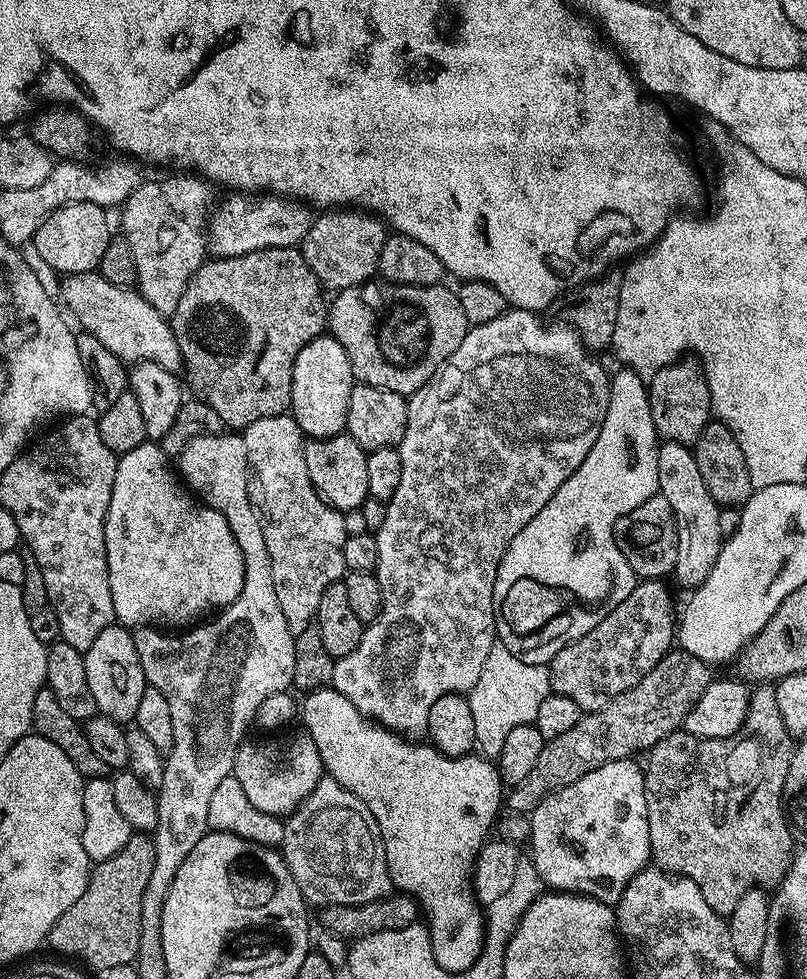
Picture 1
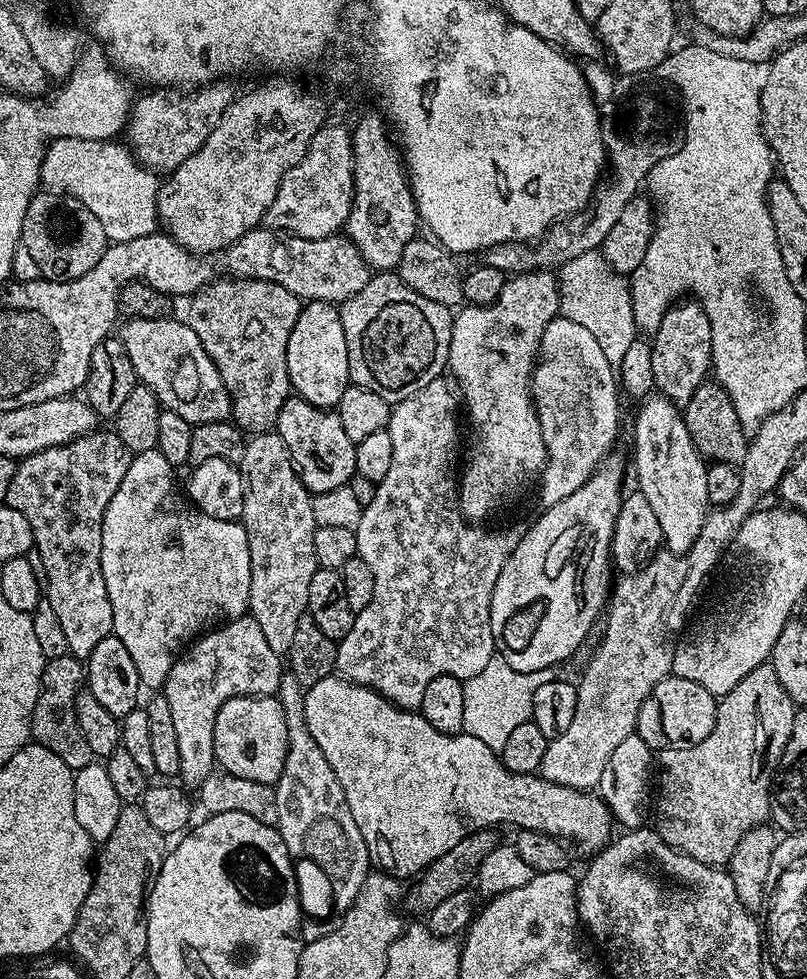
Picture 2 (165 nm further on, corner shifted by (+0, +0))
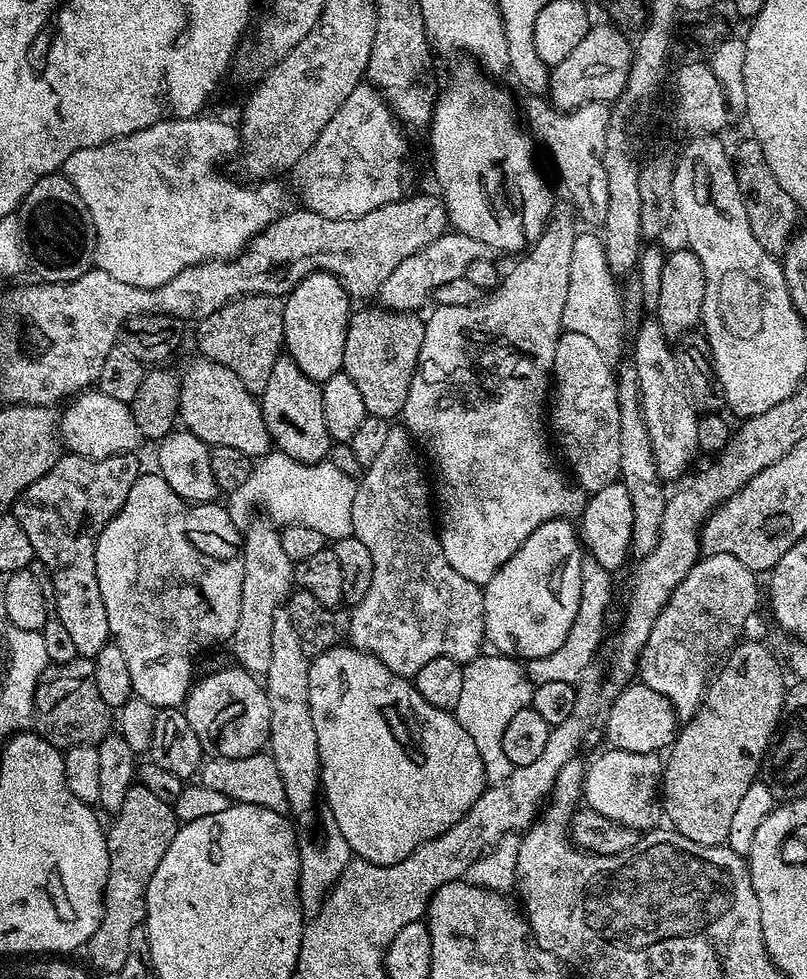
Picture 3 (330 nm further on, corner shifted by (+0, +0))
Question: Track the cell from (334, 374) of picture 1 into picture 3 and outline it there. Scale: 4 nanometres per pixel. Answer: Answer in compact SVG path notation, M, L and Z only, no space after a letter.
M315 272L294 286L284 302L284 348L286 355L298 362L306 378L323 382L334 378L344 367L346 330L350 315L348 292L329 272Z

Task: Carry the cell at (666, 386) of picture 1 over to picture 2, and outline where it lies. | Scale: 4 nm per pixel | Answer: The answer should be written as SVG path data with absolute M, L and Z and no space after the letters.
M692 298L673 303L666 310L650 343L655 391L665 396L671 404L688 404L690 398L694 398L694 390L698 390L698 386L702 386L712 372L712 323L706 310Z

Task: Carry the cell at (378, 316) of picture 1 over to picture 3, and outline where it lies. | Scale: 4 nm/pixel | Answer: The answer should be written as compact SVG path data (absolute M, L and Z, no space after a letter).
M379 306L353 311L348 317L342 370L358 386L370 416L391 421L404 411L424 338L424 320L418 317L416 312L394 312Z

